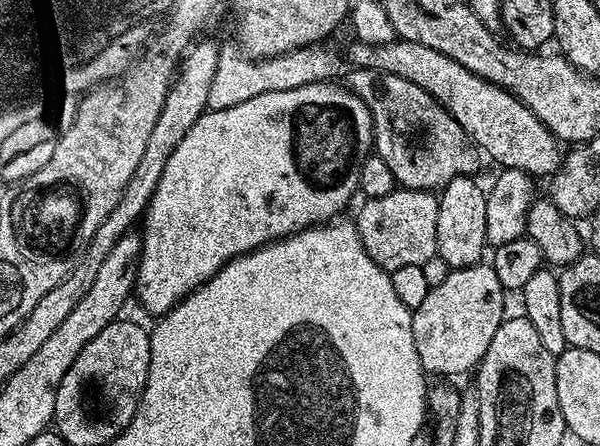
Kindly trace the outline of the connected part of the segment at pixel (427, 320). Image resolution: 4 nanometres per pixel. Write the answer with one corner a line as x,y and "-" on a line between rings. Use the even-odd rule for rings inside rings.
490,264
451,270
444,284
431,286
428,296
424,296
424,304
412,312
412,340
416,340
416,352
427,375
466,374
469,370
471,373
481,362
484,352
488,352
488,344
492,344
492,336
496,336
496,328
500,328
504,320
507,313
506,298
507,291
503,290
500,279

